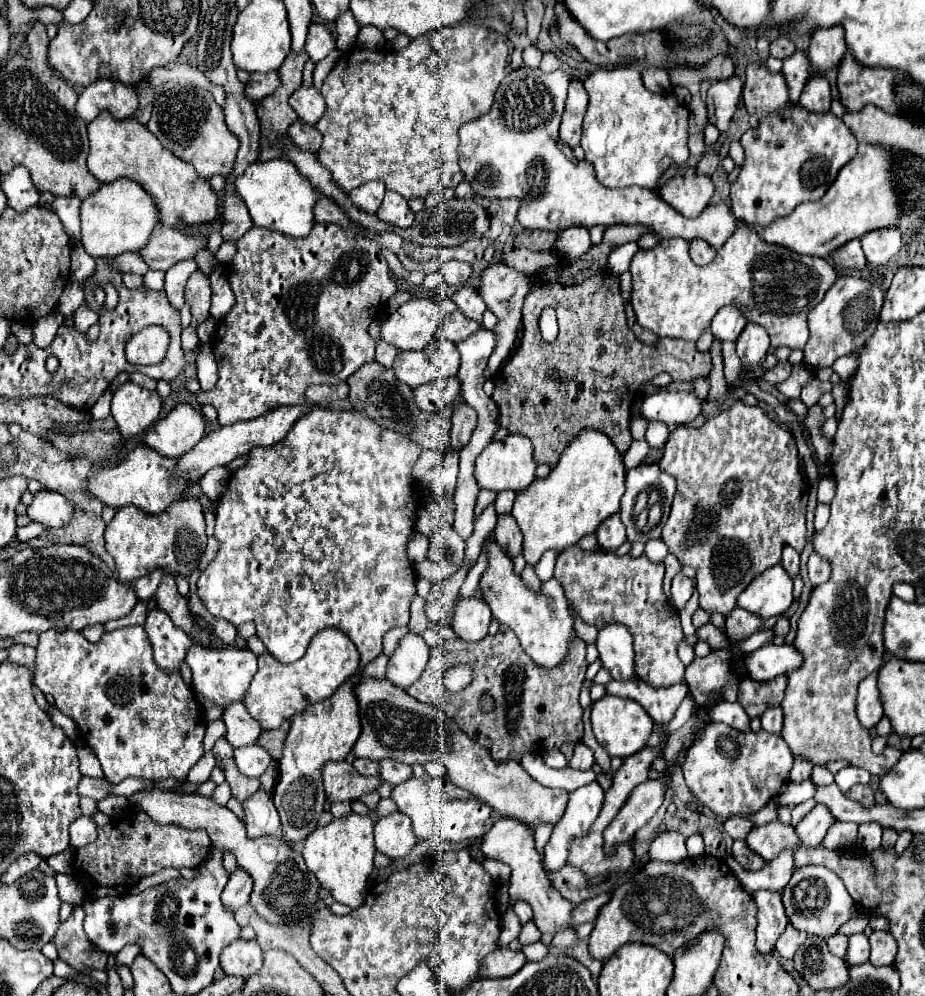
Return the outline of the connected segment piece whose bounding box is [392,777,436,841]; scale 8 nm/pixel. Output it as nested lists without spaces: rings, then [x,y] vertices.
[[[408,779],[406,783],[400,783],[392,789],[392,799],[398,805],[400,813],[406,813],[412,819],[414,835],[422,841],[432,837],[436,825],[434,825],[434,809],[426,795],[428,787],[422,779]]]

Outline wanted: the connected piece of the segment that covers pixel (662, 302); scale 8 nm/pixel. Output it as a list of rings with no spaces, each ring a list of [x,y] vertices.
[[[744,221],[736,225],[730,239],[706,267],[698,267],[690,259],[686,239],[664,239],[660,247],[634,255],[630,273],[632,281],[640,281],[640,287],[634,285],[632,289],[638,325],[658,337],[698,341],[702,331],[710,327],[714,311],[722,305],[734,305],[748,321],[766,329],[772,347],[804,349],[808,339],[806,315],[834,285],[838,277],[834,267],[826,259],[798,255],[782,245],[766,243]]]

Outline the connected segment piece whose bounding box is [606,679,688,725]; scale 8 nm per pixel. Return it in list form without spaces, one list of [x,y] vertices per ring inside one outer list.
[[[612,679],[606,685],[606,691],[608,695],[628,697],[638,701],[646,709],[646,713],[654,719],[656,725],[668,725],[674,719],[674,713],[682,703],[682,699],[688,695],[688,685],[682,681],[670,687],[650,687],[640,679],[628,679],[628,681]]]

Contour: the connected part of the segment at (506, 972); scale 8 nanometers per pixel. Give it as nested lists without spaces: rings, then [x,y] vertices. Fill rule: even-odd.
[[[498,947],[496,951],[488,953],[478,969],[478,977],[482,979],[502,979],[514,975],[526,963],[522,951],[512,951],[508,947]]]

